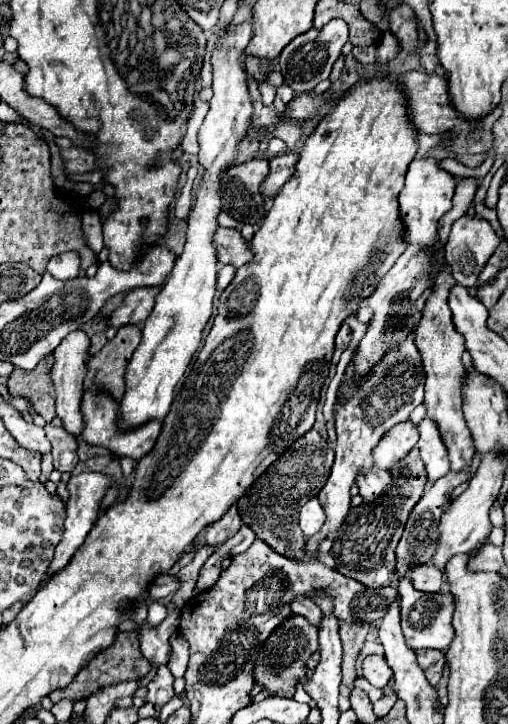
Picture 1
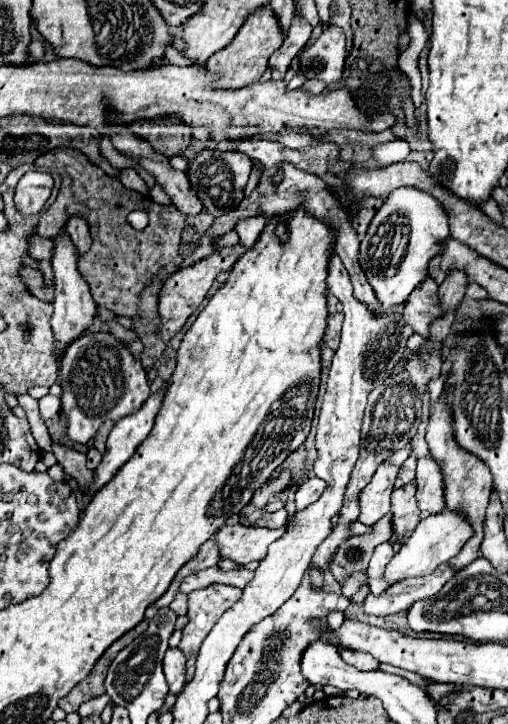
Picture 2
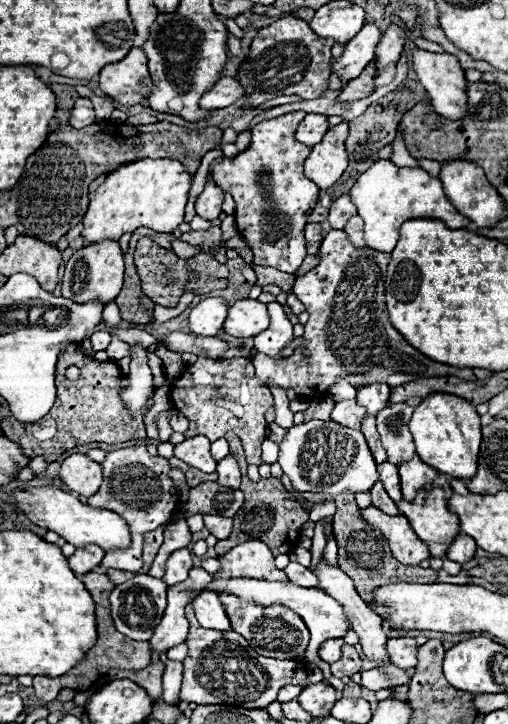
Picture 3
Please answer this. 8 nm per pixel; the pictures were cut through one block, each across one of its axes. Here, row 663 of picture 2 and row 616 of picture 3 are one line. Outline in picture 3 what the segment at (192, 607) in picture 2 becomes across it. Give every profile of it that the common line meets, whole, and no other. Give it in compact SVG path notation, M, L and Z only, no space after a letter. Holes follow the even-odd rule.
M192 602L186 606L186 618L190 620L188 630L188 656L184 664L184 680L180 690L180 700L194 704L236 704L240 708L266 708L276 700L278 690L286 684L308 684L308 672L304 662L276 660L260 656L240 634L234 630L216 632L204 630L196 616Z

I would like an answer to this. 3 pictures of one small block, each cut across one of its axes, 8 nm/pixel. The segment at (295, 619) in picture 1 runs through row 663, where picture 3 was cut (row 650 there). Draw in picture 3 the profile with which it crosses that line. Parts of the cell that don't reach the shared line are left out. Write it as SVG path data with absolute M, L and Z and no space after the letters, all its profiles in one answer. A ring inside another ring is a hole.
M220 594L220 600L228 612L232 630L242 634L258 654L280 658L280 660L294 660L306 652L310 634L308 634L304 620L296 612L288 610L286 606L278 606L278 604L260 606L256 602L246 602L230 594Z

